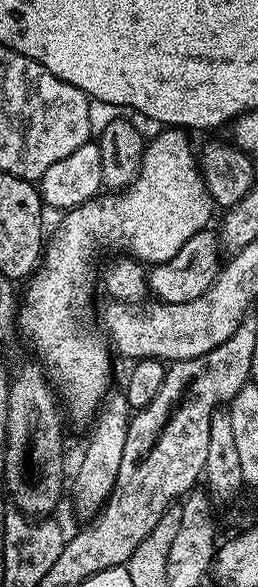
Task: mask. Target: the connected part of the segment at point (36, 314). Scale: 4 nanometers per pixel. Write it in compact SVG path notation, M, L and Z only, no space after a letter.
M163 128L158 131L160 134L156 136L155 139L148 141L146 143L145 149L143 151L143 163L139 169L139 175L133 180L133 184L125 190L118 192L103 192L100 193L99 197L91 198L85 204L80 206L74 206L73 209L66 211L62 215L63 218L59 222L59 227L55 230L55 235L50 235L49 241L46 243L45 249L41 255L41 265L36 269L35 273L31 275L29 281L26 283L27 291L22 291L21 301L17 306L17 326L27 338L31 338L31 342L35 345L35 350L39 355L37 355L38 361L42 363L44 367L49 371L50 377L53 379L55 377L54 385L57 387L59 385L58 393L61 395L63 393L63 398L67 401L67 410L71 413L71 418L75 422L84 422L84 424L90 423L94 419L95 415L98 414L100 406L103 405L104 398L107 397L109 389L111 387L111 358L113 359L112 351L109 349L108 343L104 341L102 337L99 338L95 334L89 334L83 327L79 326L75 314L77 308L83 298L83 296L90 292L91 290L91 281L96 281L97 270L95 274L95 257L98 256L101 248L107 250L119 250L122 251L124 255L130 256L135 259L136 262L141 262L144 264L154 264L157 262L164 262L169 260L173 256L177 256L177 252L185 244L185 240L189 240L197 232L208 229L209 223L207 222L211 218L211 210L213 211L213 203L209 192L205 188L203 183L203 176L199 173L199 160L197 157L196 147L193 145L191 147L191 142L189 139L188 131L180 130L178 128Z

